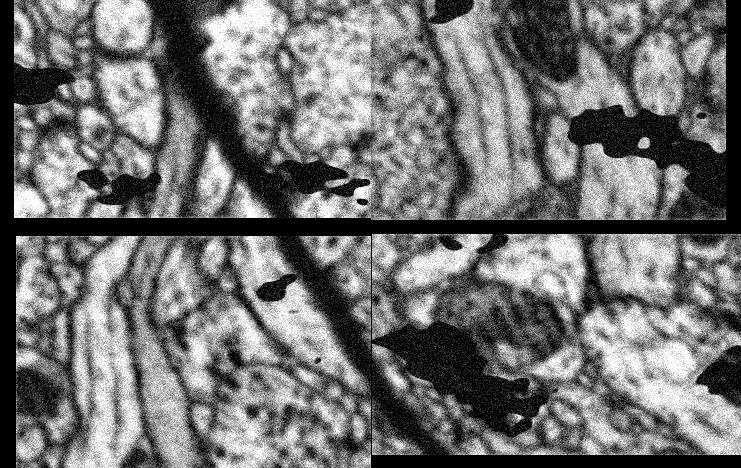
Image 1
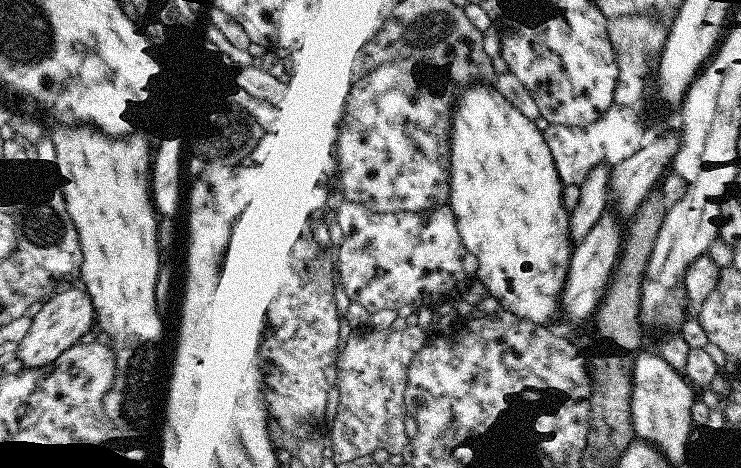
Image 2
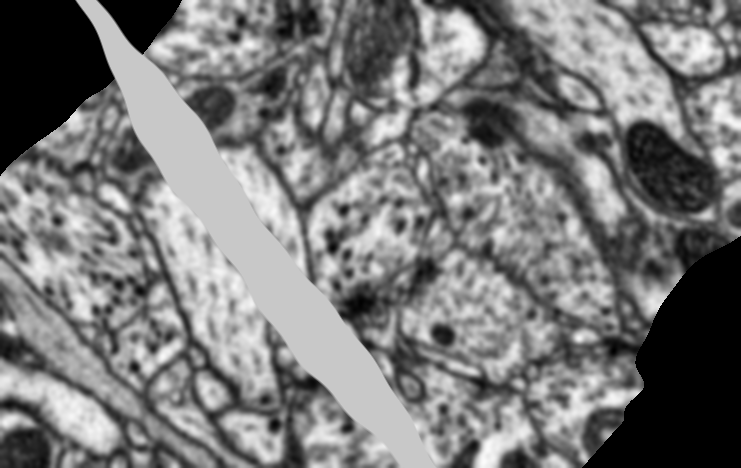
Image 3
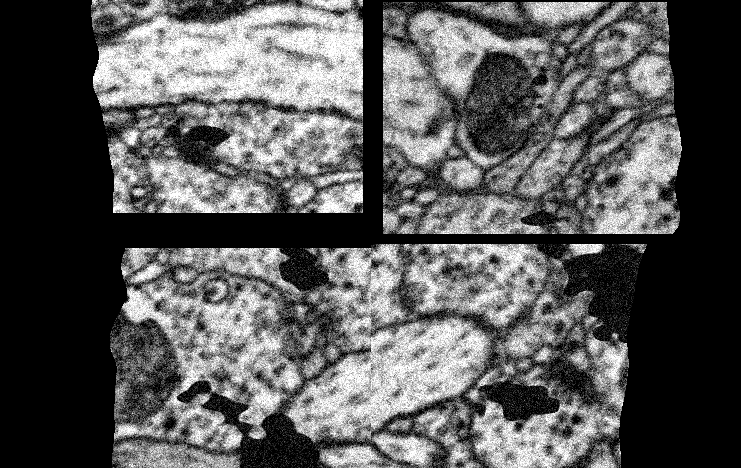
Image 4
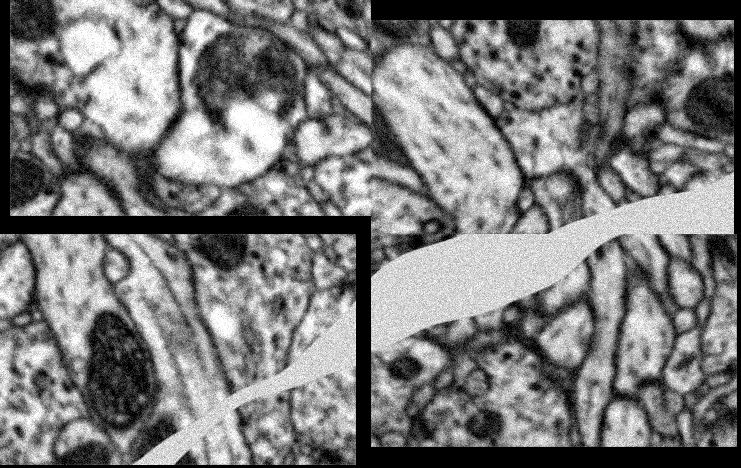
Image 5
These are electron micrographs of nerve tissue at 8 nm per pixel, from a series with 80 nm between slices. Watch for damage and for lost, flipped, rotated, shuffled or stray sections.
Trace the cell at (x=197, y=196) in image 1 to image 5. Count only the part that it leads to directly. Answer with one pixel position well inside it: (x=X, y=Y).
(x=563, y=339)

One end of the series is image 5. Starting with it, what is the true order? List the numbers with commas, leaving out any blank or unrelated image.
5, 3, 1, 2, 4

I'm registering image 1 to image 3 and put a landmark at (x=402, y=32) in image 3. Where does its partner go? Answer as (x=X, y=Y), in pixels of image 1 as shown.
(x=531, y=316)

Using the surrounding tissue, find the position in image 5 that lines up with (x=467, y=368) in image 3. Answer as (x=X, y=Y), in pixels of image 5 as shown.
(x=413, y=404)

